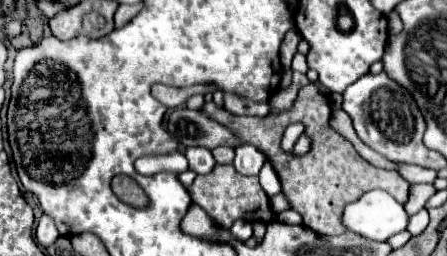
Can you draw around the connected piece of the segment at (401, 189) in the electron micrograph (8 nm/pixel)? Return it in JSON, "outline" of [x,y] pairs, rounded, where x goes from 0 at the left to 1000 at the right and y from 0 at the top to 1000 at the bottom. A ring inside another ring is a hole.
{"outline":[[[689,324],[671,340],[671,363],[653,410],[649,434],[626,449],[600,449],[591,465],[577,457],[528,457],[515,449],[501,418],[483,418],[479,402],[461,402],[452,418],[452,441],[461,441],[470,465],[488,473],[492,488],[510,496],[541,559],[568,566],[577,590],[591,590],[604,621],[626,715],[635,770],[649,793],[649,816],[667,824],[676,840],[676,863],[689,895],[716,918],[765,918],[765,824],[774,793],[796,785],[810,770],[810,754],[828,738],[859,738],[868,746],[895,801],[913,785],[913,738],[917,723],[886,676],[864,668],[850,652],[828,645],[814,629],[783,551],[774,551],[761,520],[752,520],[738,496],[736,469],[743,426],[734,379],[716,355],[707,324]],[[649,480],[676,480],[682,488],[682,520],[696,539],[694,590],[685,605],[653,605],[631,590],[626,551],[631,520]]]}

